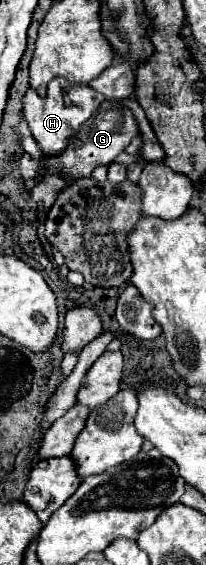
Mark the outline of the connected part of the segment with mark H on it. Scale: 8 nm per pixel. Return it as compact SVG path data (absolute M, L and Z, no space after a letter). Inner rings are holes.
M54 78L48 84L46 98L40 98L34 88L26 90L26 94L22 98L22 116L28 122L28 128L34 136L34 140L38 142L40 150L48 156L56 156L68 146L68 140L78 132L82 122L86 122L96 112L96 108L102 104L102 100L104 100L102 94L98 94L90 86L68 84L68 80L64 80L64 78ZM64 92L70 96L70 102L72 102L70 106L64 104L64 98L62 98Z

